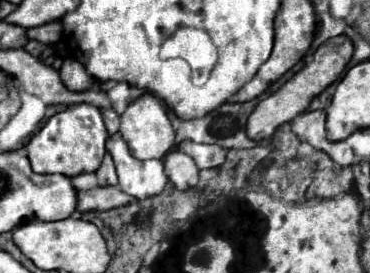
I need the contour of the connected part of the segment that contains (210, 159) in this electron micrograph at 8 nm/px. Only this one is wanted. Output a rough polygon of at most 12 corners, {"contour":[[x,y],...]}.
{"contour":[[183,140],[177,148],[199,168],[215,168],[227,154],[217,144]]}

